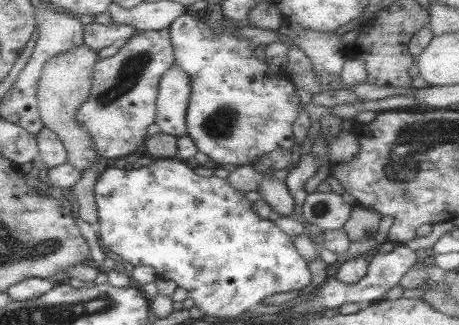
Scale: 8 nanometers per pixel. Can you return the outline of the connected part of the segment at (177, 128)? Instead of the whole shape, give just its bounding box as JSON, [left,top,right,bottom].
[153,64,190,138]

